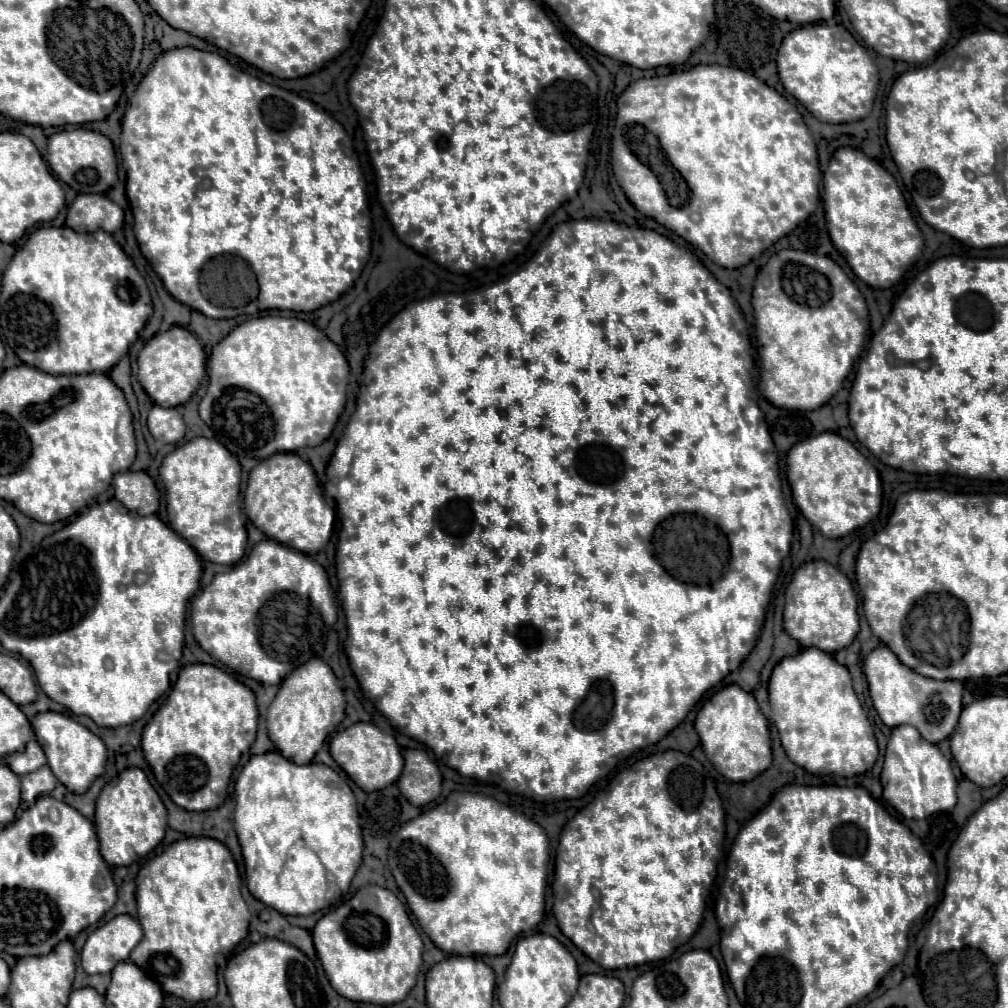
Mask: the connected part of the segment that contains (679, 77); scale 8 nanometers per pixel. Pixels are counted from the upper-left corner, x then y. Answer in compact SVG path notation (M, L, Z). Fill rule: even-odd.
M698 64L690 70L672 72L666 76L654 76L654 78L640 78L634 84L630 84L618 98L618 114L614 124L614 138L612 138L612 170L626 192L628 200L636 206L638 212L644 216L654 218L658 224L666 226L668 230L676 232L696 248L700 248L712 262L726 266L726 268L738 268L748 264L750 260L758 258L768 246L772 246L782 236L790 234L802 220L806 220L816 204L818 204L818 188L822 182L822 172L818 168L818 154L816 144L812 140L812 134L808 126L804 124L800 112L794 104L790 104L784 96L780 96L774 88L770 88L766 82L758 80L754 74L748 74L740 68L732 66L720 66L720 64Z

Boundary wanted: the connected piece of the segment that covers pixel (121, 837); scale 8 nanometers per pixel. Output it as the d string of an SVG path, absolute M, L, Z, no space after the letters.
M126 768L112 778L96 800L96 834L100 854L110 866L130 866L148 856L164 838L166 808L140 768Z

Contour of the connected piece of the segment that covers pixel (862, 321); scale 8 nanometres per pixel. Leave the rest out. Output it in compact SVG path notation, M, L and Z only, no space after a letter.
M780 250L758 272L754 282L752 306L756 316L758 354L762 360L760 392L778 408L816 410L826 404L842 386L864 349L869 328L864 296L848 274L828 256L804 250Z

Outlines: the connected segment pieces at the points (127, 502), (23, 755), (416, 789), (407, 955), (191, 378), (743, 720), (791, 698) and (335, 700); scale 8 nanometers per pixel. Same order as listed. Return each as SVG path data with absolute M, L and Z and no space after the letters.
M144 470L118 472L114 476L114 498L140 516L154 514L160 506L160 490Z
M30 740L22 752L14 752L8 758L8 766L18 776L24 776L28 772L34 772L34 770L38 770L44 764L46 764L44 750L40 748L40 744L36 744L36 740Z
M404 750L404 772L398 780L400 792L414 806L426 806L440 796L442 776L426 750Z
M362 886L348 902L336 906L332 912L324 914L314 930L314 947L322 968L332 984L332 988L352 1000L352 1002L370 1002L370 1004L396 1004L406 998L406 994L416 984L418 970L422 966L422 938L416 932L404 904L392 894L388 888L382 886Z
M172 326L166 332L158 332L138 354L138 380L148 396L162 408L184 404L198 388L206 374L206 354L198 338L182 326Z
M736 684L718 690L696 714L694 728L700 736L702 750L714 768L732 782L746 782L764 772L772 762L768 720L760 712L754 696Z
M802 648L796 656L782 658L772 670L768 682L770 694L770 720L778 728L780 742L788 758L810 774L838 774L854 776L868 772L878 758L878 744L872 726L856 698L852 688L852 676L846 666L838 664L832 654L820 652L820 648Z
M314 656L308 660L308 664L302 664L296 668L296 672L290 672L280 684L280 690L266 716L268 736L284 758L296 764L308 764L322 748L324 740L342 724L344 714L346 698L332 668L322 658Z

